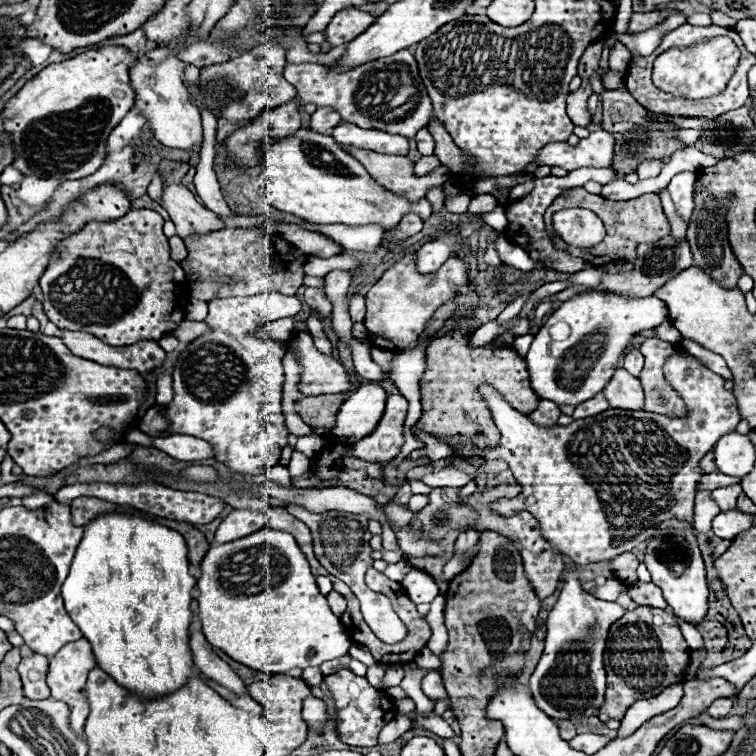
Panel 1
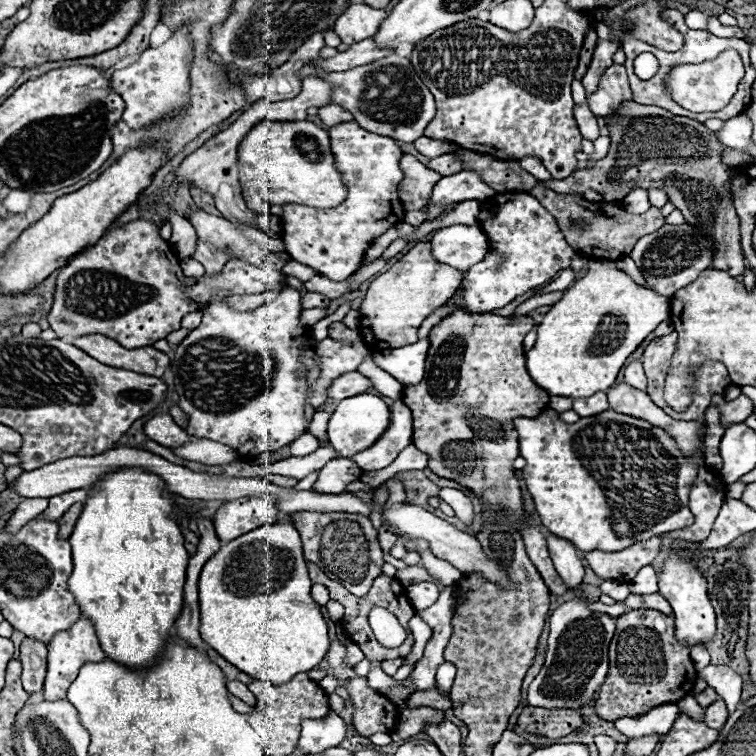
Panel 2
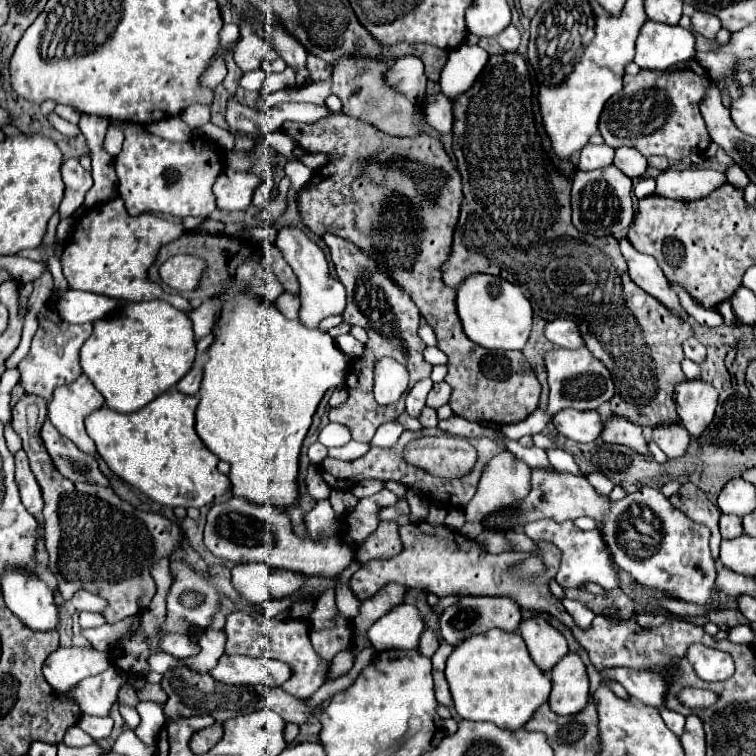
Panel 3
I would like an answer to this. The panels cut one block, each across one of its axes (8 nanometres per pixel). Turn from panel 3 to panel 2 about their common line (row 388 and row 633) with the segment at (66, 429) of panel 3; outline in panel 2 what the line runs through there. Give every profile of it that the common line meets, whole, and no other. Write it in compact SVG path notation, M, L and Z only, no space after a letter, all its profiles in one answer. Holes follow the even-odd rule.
M78 616L78 622L66 630L66 632L58 632L54 636L54 640L47 646L47 674L44 680L43 696L46 701L56 701L58 699L66 699L66 693L70 684L76 680L78 670L84 662L96 662L96 660L104 660L106 654L100 648L98 636L96 636L96 628L94 624L86 618L86 616Z

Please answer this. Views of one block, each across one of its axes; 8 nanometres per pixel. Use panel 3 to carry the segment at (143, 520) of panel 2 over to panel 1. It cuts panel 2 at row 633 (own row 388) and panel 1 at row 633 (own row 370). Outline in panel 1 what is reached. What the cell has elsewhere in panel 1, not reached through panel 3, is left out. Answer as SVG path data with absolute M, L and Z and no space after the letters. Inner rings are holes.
M108 512L84 526L84 536L76 548L70 574L62 584L62 596L70 618L92 644L98 668L106 670L126 690L146 700L170 694L184 686L190 676L198 674L188 650L188 624L192 620L188 606L194 586L196 580L188 574L186 542L178 532L144 514Z

